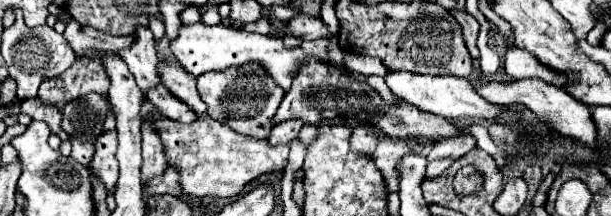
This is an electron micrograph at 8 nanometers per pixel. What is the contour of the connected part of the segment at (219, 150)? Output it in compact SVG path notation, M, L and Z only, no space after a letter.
M149 99L143 101L141 105L141 117L145 121L145 117L149 115L157 135L161 137L163 141L163 147L165 147L165 157L167 157L167 163L171 167L175 167L175 171L179 173L179 179L181 179L181 191L183 195L195 195L195 197L205 197L205 195L213 195L213 197L235 197L241 193L243 185L247 185L249 181L257 179L259 175L263 173L271 173L271 171L281 171L285 165L287 165L287 155L289 155L289 145L277 145L273 147L269 141L261 141L261 139L253 139L253 137L245 137L245 135L239 135L235 133L233 129L225 127L223 123L217 123L215 119L211 119L207 113L205 115L199 115L193 123L189 125L183 125L183 123L177 123L175 119L165 119L155 107L153 103L149 103Z

